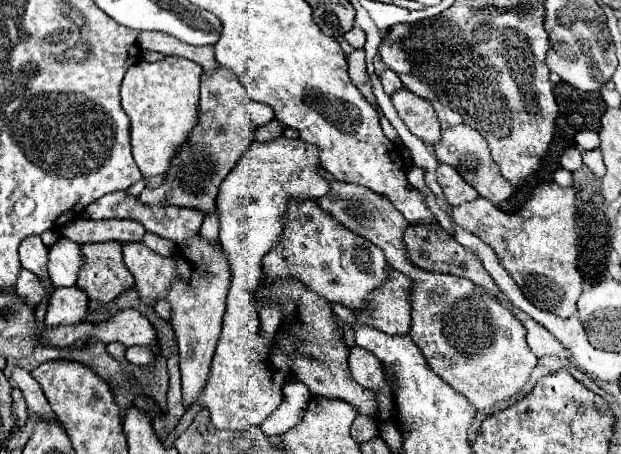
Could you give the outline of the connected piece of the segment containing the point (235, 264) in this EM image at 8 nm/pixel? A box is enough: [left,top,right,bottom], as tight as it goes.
[199,137,329,429]

